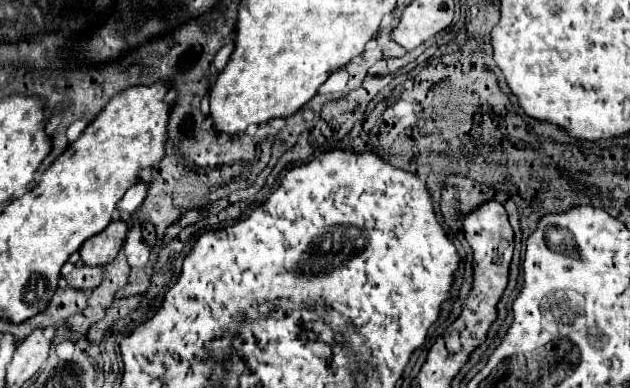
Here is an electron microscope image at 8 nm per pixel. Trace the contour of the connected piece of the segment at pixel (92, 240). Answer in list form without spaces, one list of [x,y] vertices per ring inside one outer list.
[[[123,221],[109,223],[99,235],[89,237],[81,245],[81,249],[79,249],[81,261],[89,267],[99,267],[99,265],[111,263],[117,257],[121,245],[125,241],[125,235],[127,235],[127,225]]]

